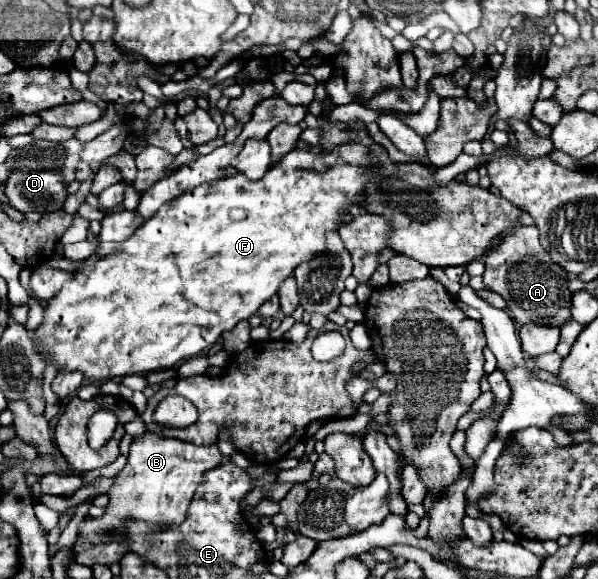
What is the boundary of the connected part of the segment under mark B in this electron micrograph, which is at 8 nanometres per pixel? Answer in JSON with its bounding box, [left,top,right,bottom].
[78,433,222,543]

